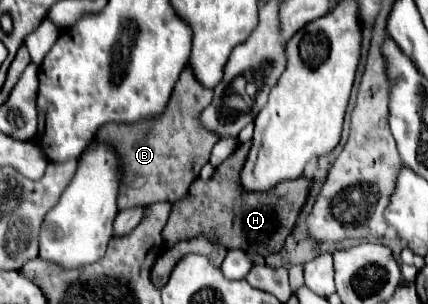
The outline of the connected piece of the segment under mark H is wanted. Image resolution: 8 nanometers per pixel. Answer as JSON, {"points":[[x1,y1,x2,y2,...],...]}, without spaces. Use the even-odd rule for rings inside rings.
{"points":[[250,140,246,144,240,144,238,150,216,168,214,176,208,182,198,178,196,182,192,182,186,198,172,204,170,220,162,232,166,246,172,246,180,240,190,240,196,234,206,234,210,238,222,236,222,244,228,250,240,248,248,254,260,256,278,252,284,246,284,240,292,234,298,214,310,194,312,180,302,176,298,180,278,182,268,192,244,192,244,188,238,184,238,174,246,162,250,146]]}

